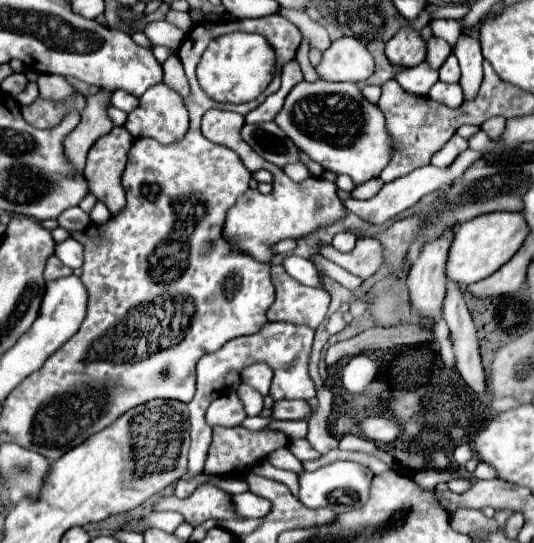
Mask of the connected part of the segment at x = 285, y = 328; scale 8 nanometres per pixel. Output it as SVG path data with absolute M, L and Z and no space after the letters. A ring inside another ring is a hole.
M269 322L263 326L261 332L251 336L239 336L235 340L229 340L223 348L217 352L205 354L196 365L196 392L193 400L188 403L190 421L190 448L189 468L183 480L193 480L197 474L203 472L203 464L207 458L207 450L212 442L212 428L205 422L205 414L210 404L220 396L217 391L226 390L225 378L229 372L241 372L243 368L265 362L273 368L275 378L271 384L271 396L277 400L283 398L301 398L311 400L317 396L317 388L309 376L309 352L313 344L313 328L307 326L295 326L287 322Z

